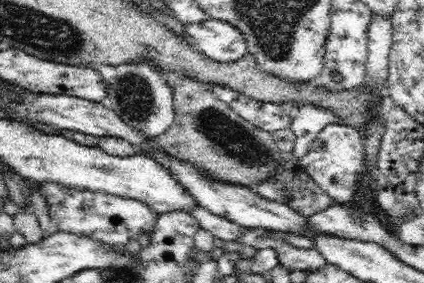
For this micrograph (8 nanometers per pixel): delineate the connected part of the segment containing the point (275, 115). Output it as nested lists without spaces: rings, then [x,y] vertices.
[[[212,86],[209,90],[237,115],[267,132],[289,128],[292,124],[292,116],[285,113],[277,104],[259,102],[223,86]]]

